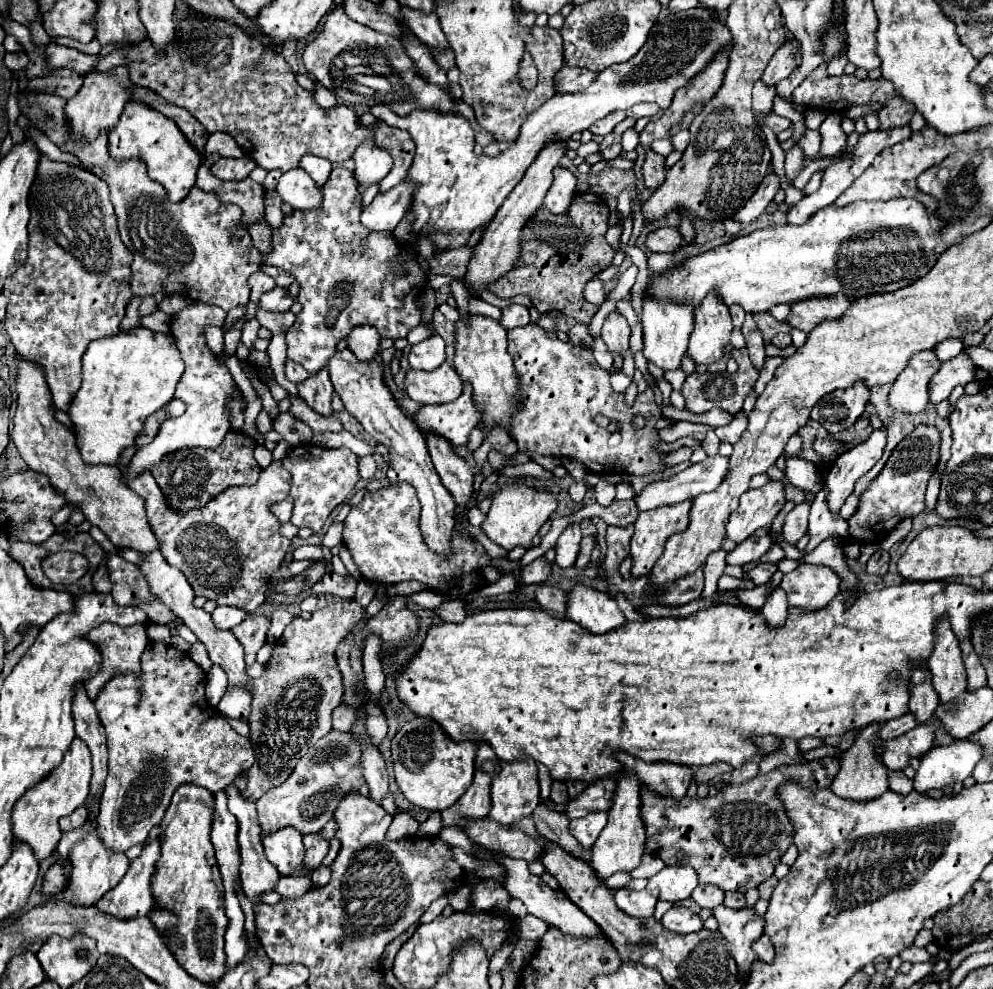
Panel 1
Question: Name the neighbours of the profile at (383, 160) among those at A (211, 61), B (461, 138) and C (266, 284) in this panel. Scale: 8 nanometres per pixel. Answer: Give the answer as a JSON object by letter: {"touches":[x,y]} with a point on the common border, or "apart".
{"A":{"touches":[358,147]},"B":"apart","C":"apart"}

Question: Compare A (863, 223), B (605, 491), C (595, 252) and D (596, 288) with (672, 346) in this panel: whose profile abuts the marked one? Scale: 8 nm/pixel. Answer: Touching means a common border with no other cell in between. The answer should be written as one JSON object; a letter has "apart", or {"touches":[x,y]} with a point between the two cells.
{"A":{"touches":[668,301]},"B":"apart","C":"apart","D":"apart"}

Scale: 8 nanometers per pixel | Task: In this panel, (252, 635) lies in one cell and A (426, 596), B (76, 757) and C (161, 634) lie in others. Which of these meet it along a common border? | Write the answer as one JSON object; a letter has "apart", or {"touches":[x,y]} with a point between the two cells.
{"A":"apart","B":"apart","C":"apart"}

